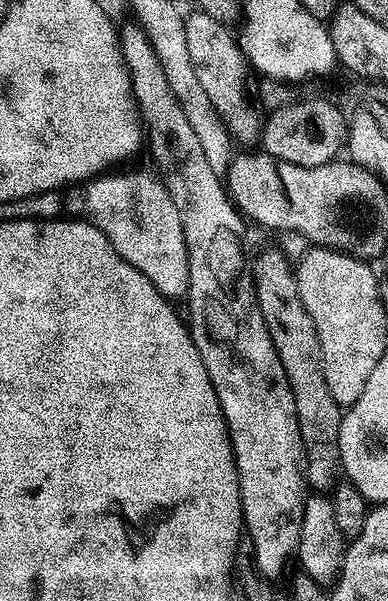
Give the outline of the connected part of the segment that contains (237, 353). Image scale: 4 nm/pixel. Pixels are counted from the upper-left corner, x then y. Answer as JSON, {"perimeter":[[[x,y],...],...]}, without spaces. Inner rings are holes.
{"perimeter":[[[129,21],[124,27],[123,25],[120,27],[118,32],[120,35],[120,49],[124,52],[124,62],[128,65],[128,74],[132,80],[132,94],[136,100],[136,108],[140,110],[140,120],[146,130],[146,149],[152,152],[152,157],[156,160],[157,167],[160,168],[160,170],[158,170],[159,176],[162,178],[164,186],[168,188],[170,199],[174,199],[174,207],[178,207],[178,215],[182,219],[182,231],[184,232],[186,247],[188,248],[188,267],[190,269],[188,291],[186,294],[186,302],[188,301],[186,321],[190,326],[194,343],[198,347],[198,355],[202,355],[202,363],[206,363],[206,371],[210,375],[210,383],[218,395],[218,403],[222,407],[222,415],[226,419],[226,427],[228,428],[228,434],[232,440],[232,454],[236,460],[238,483],[240,484],[240,509],[244,513],[243,528],[254,541],[256,568],[259,569],[261,576],[267,579],[277,579],[276,577],[283,575],[284,568],[288,565],[288,556],[290,556],[291,553],[293,556],[300,547],[300,532],[302,531],[304,503],[306,500],[304,444],[302,443],[302,431],[298,423],[292,388],[288,382],[286,371],[282,367],[282,359],[270,339],[268,324],[262,319],[262,311],[260,310],[260,304],[256,298],[254,273],[250,268],[250,257],[248,261],[247,255],[244,254],[244,245],[240,242],[244,237],[244,225],[246,226],[246,221],[238,212],[236,205],[233,204],[221,174],[215,173],[212,168],[210,168],[210,162],[206,160],[206,155],[202,151],[198,135],[194,135],[194,130],[190,127],[190,119],[186,119],[186,113],[182,111],[182,107],[178,103],[176,96],[170,91],[170,85],[166,83],[166,73],[162,71],[162,65],[158,63],[158,57],[152,49],[152,45],[149,43],[148,36],[145,35],[144,29],[141,28],[140,25],[137,25],[136,22]]]}

